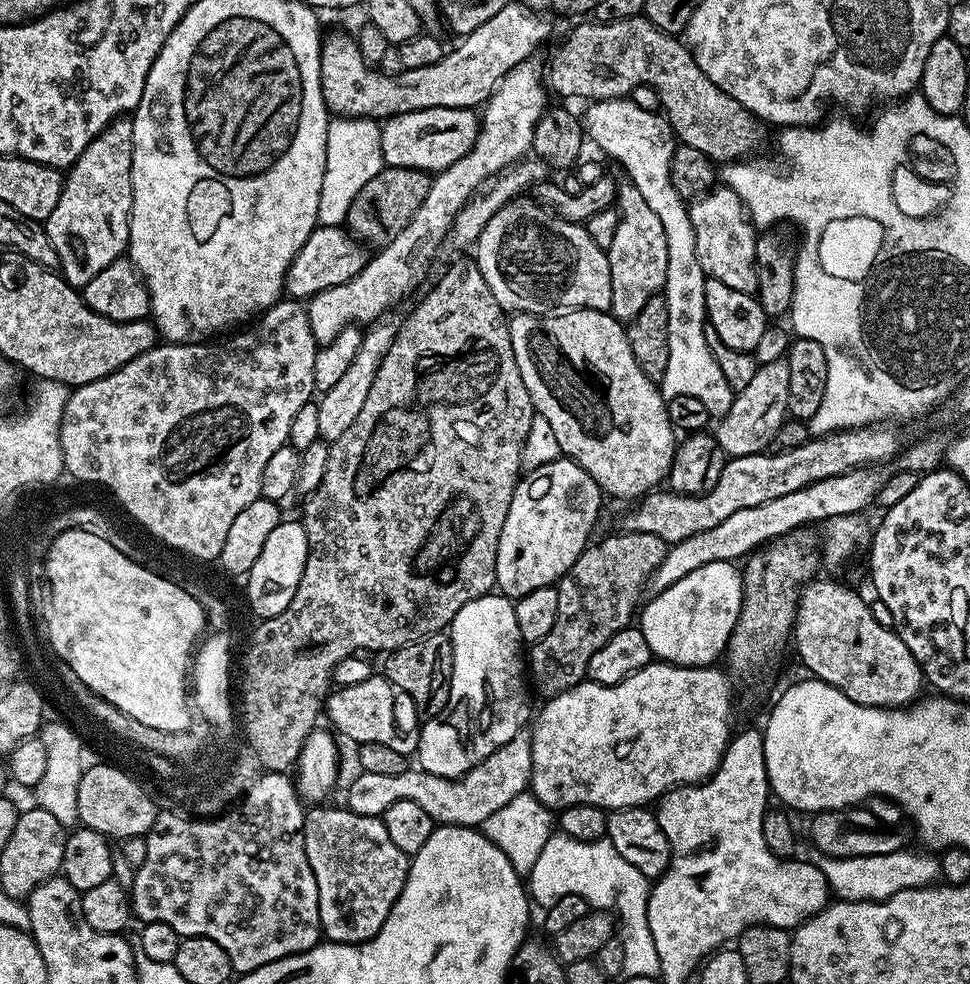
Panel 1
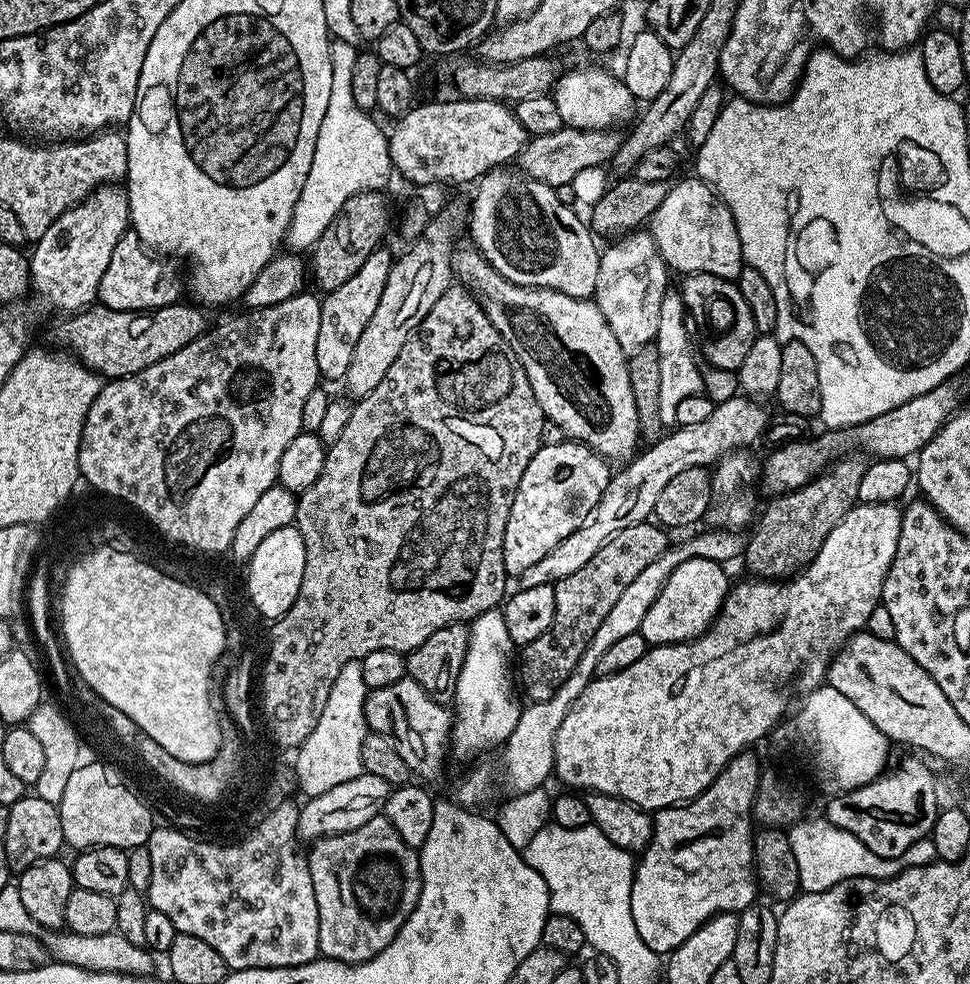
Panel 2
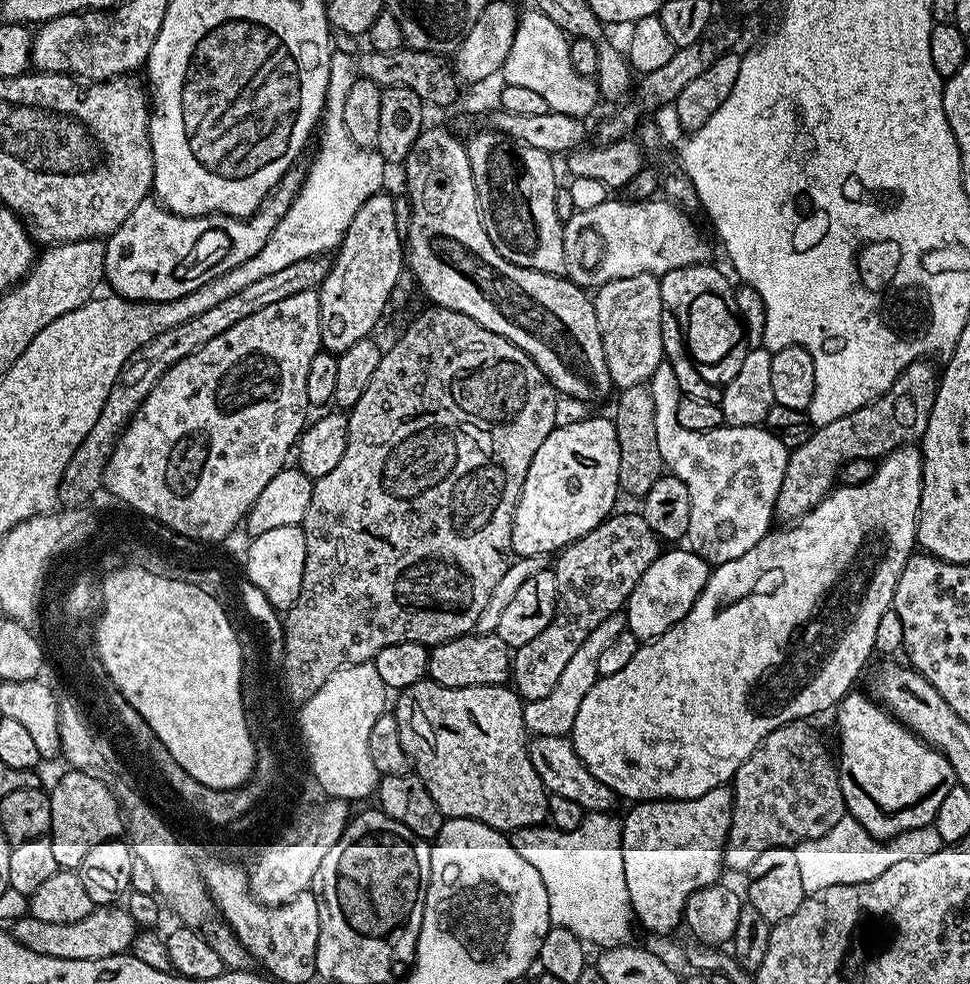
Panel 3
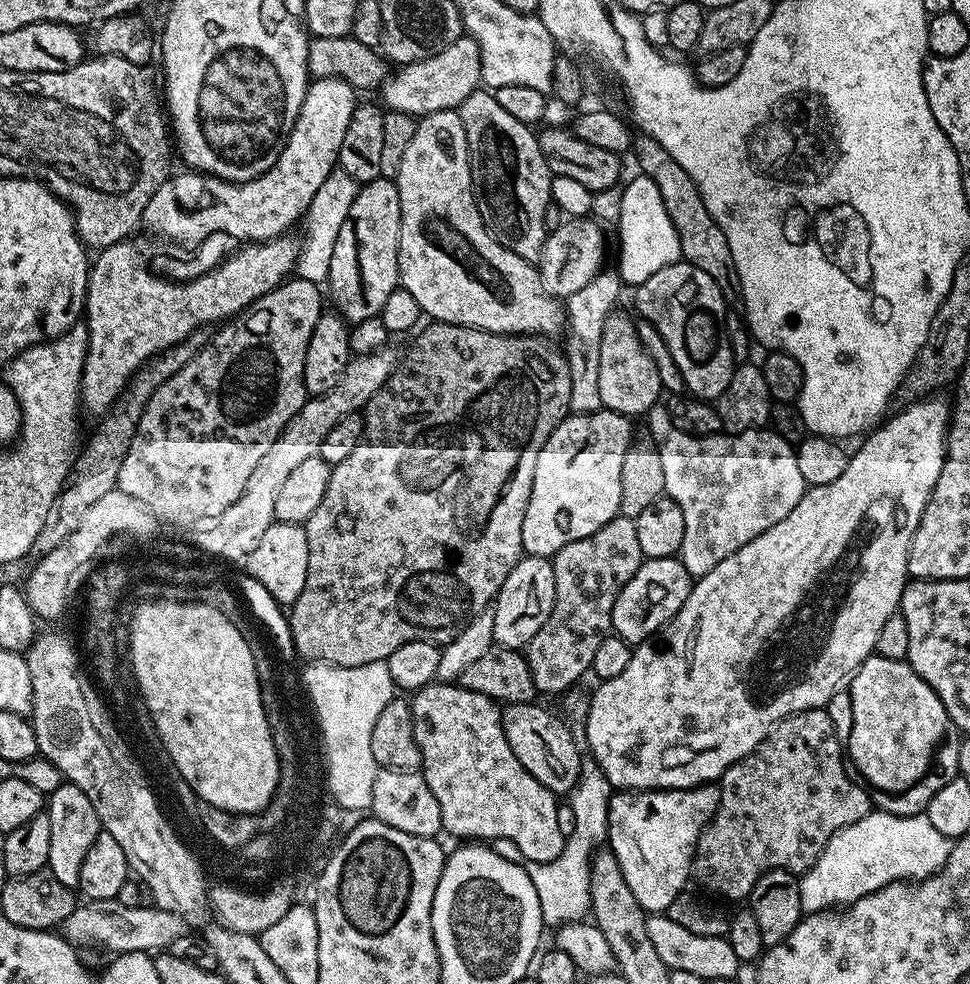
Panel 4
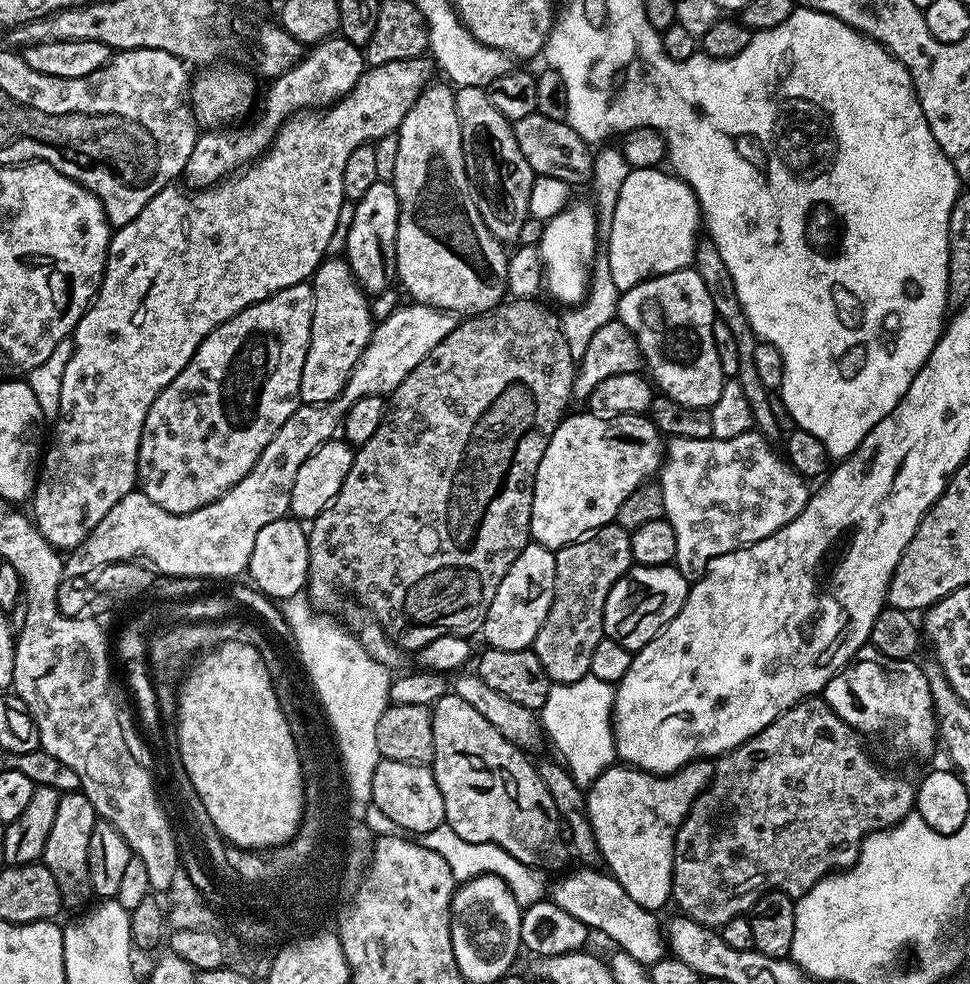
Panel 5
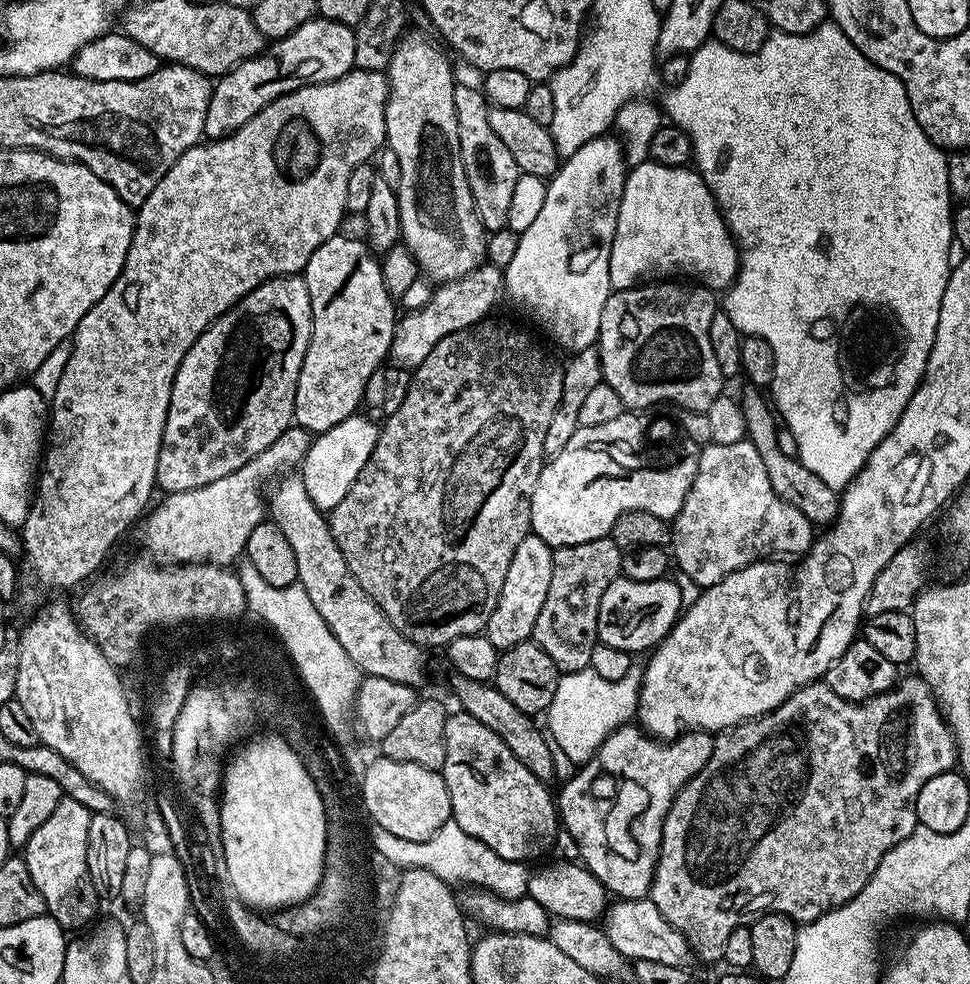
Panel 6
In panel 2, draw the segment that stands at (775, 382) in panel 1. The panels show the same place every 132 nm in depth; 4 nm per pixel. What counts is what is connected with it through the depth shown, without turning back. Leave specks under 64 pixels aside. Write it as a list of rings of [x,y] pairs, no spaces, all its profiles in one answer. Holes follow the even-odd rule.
[[[738,394],[726,402],[717,404],[714,414],[710,414],[710,418],[705,418],[702,422],[697,422],[695,426],[676,426],[665,431],[659,440],[649,443],[648,449],[645,447],[624,467],[621,467],[624,468],[621,472],[613,471],[606,490],[602,490],[602,498],[598,498],[598,506],[594,506],[594,510],[590,510],[590,514],[586,514],[586,522],[582,522],[582,526],[578,526],[578,530],[574,530],[567,538],[562,538],[562,542],[558,542],[558,546],[554,546],[554,550],[550,550],[550,554],[546,554],[546,558],[542,558],[542,562],[534,562],[534,566],[530,566],[530,570],[524,570],[520,576],[515,577],[515,587],[519,590],[530,590],[530,586],[542,586],[543,584],[554,586],[562,578],[575,574],[581,566],[586,566],[586,562],[590,562],[590,558],[594,558],[594,554],[598,554],[598,550],[602,550],[602,546],[606,546],[606,542],[610,542],[610,538],[614,538],[614,534],[626,530],[626,526],[645,523],[655,513],[658,494],[662,494],[663,488],[681,470],[708,468],[719,462],[723,456],[752,446],[748,444],[754,443],[759,436],[761,439],[770,423],[770,412],[767,412],[760,404],[763,403],[759,399]]]

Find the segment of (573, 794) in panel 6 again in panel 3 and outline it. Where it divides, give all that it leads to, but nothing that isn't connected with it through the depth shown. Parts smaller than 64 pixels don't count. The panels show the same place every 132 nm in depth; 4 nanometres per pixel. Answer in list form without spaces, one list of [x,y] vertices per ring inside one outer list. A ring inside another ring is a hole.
[[[721,786],[702,794],[693,800],[642,800],[631,805],[632,808],[625,816],[622,816],[620,825],[620,837],[622,838],[622,866],[626,870],[626,890],[630,894],[632,903],[633,917],[648,932],[657,932],[658,935],[664,936],[667,932],[672,932],[676,927],[682,924],[684,919],[684,907],[687,899],[690,898],[699,888],[710,887],[721,879],[720,871],[725,871],[724,863],[724,844],[728,841],[728,831],[732,821],[732,790],[731,787]]]

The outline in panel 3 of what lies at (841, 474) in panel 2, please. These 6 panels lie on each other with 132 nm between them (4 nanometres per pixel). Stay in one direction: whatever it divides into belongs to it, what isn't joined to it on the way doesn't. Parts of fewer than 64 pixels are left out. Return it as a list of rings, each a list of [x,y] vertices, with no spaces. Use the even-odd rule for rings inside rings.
[[[931,359],[915,360],[890,386],[888,392],[883,392],[876,400],[871,400],[866,406],[846,414],[842,418],[834,418],[834,422],[819,425],[812,436],[802,442],[802,446],[791,449],[786,462],[786,478],[782,478],[782,490],[778,492],[775,519],[780,522],[795,522],[806,515],[818,502],[828,497],[828,493],[837,487],[842,466],[854,458],[883,458],[900,448],[907,448],[923,441],[926,426],[930,422],[930,410],[934,410],[934,398],[938,387],[938,368],[932,365]]]

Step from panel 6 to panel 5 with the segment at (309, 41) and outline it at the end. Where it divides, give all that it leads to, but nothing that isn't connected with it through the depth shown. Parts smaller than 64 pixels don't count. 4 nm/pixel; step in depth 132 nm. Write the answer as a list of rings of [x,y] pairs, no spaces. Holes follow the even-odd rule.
[[[339,34],[320,44],[311,45],[305,51],[303,60],[267,85],[264,113],[253,122],[252,128],[236,128],[233,132],[208,130],[205,136],[204,133],[197,135],[190,162],[186,162],[182,173],[183,179],[188,179],[187,183],[196,190],[221,183],[229,174],[257,159],[271,144],[276,129],[289,116],[301,110],[320,110],[335,104],[355,86],[364,71],[366,61],[363,51],[346,42]]]

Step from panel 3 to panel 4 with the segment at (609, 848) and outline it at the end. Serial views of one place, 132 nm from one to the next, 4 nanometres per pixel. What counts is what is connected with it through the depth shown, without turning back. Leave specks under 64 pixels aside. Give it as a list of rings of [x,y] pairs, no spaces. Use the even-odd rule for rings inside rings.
[[[588,758],[583,761],[580,772],[580,780],[576,787],[570,793],[570,803],[574,810],[574,834],[566,837],[562,854],[558,854],[558,858],[554,858],[554,862],[534,862],[528,861],[526,854],[522,854],[522,850],[515,842],[510,842],[510,838],[502,838],[501,840],[491,841],[490,847],[502,854],[502,858],[506,858],[515,864],[523,864],[526,874],[530,874],[530,882],[534,882],[534,890],[538,890],[538,902],[542,906],[542,918],[545,925],[559,926],[570,923],[572,921],[583,921],[589,915],[592,898],[590,894],[590,864],[592,863],[592,853],[597,851],[607,841],[608,838],[608,811],[610,810],[610,798],[614,789],[610,781],[606,778],[606,774],[602,774],[602,770],[596,761]]]

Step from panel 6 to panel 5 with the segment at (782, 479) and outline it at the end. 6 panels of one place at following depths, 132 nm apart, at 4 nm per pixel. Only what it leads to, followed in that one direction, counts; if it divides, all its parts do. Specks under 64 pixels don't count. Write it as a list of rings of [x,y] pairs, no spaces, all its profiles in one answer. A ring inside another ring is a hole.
[[[704,238],[696,245],[696,259],[694,267],[696,273],[706,282],[706,290],[710,290],[710,298],[714,302],[714,310],[717,317],[726,322],[727,328],[734,334],[735,345],[738,346],[738,372],[734,377],[742,386],[742,394],[746,394],[746,402],[750,402],[753,425],[770,442],[781,439],[782,430],[774,418],[774,410],[770,410],[770,402],[773,397],[766,386],[758,378],[758,370],[754,367],[754,350],[758,338],[750,326],[750,318],[746,318],[746,310],[742,310],[742,302],[738,302],[738,294],[734,290],[734,278],[730,278],[730,270],[726,270],[726,262],[722,262],[722,254],[713,246],[711,240]]]

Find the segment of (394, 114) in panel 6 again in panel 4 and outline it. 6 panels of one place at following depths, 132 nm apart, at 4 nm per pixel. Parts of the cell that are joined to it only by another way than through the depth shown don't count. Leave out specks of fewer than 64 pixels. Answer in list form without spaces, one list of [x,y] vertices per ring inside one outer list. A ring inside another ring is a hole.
[[[442,110],[419,117],[414,139],[402,154],[402,166],[395,176],[400,199],[399,287],[410,292],[425,317],[441,324],[465,324],[483,332],[556,338],[566,328],[565,305],[543,284],[535,263],[523,260],[496,241],[480,217],[472,191],[472,167],[468,164],[466,130],[459,111]]]

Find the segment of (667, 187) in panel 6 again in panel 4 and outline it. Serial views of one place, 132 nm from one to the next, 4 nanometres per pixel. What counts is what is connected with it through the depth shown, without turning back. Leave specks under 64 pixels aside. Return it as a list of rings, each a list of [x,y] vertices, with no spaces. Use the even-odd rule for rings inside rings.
[[[636,174],[636,177],[623,185],[621,194],[621,212],[618,230],[620,230],[620,266],[618,273],[625,285],[635,286],[646,282],[650,274],[658,274],[671,264],[681,263],[678,230],[674,230],[674,222],[670,222],[670,214],[666,214],[666,206],[662,206],[662,194],[658,194],[658,186],[650,177]]]

